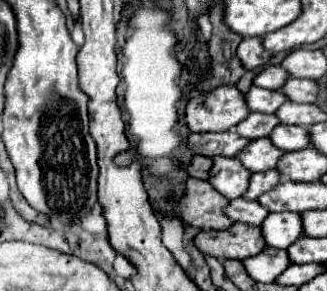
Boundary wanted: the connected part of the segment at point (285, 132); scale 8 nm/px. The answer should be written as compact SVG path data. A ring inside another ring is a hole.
M278 125L278 129L270 133L270 141L274 143L276 149L282 149L282 151L298 151L308 147L306 129L296 125Z

